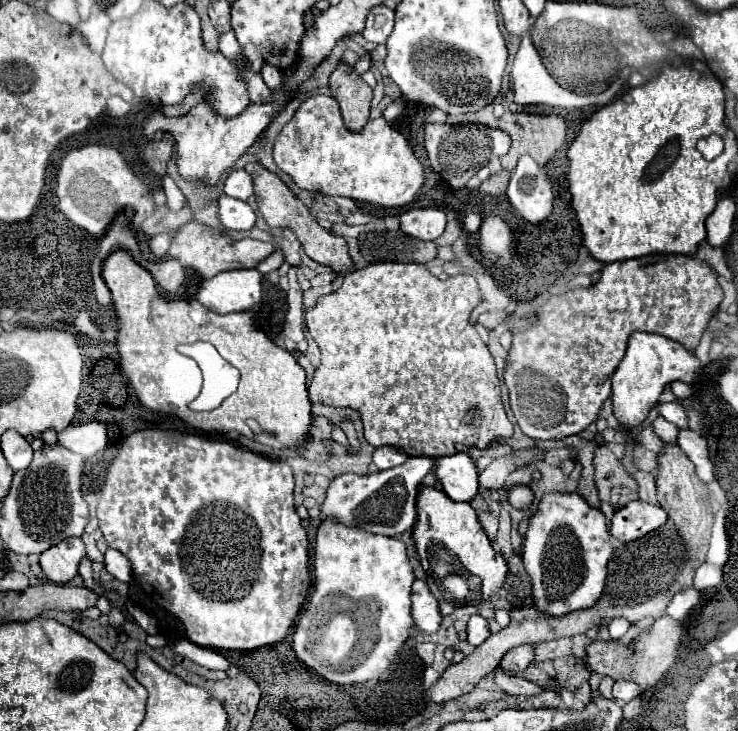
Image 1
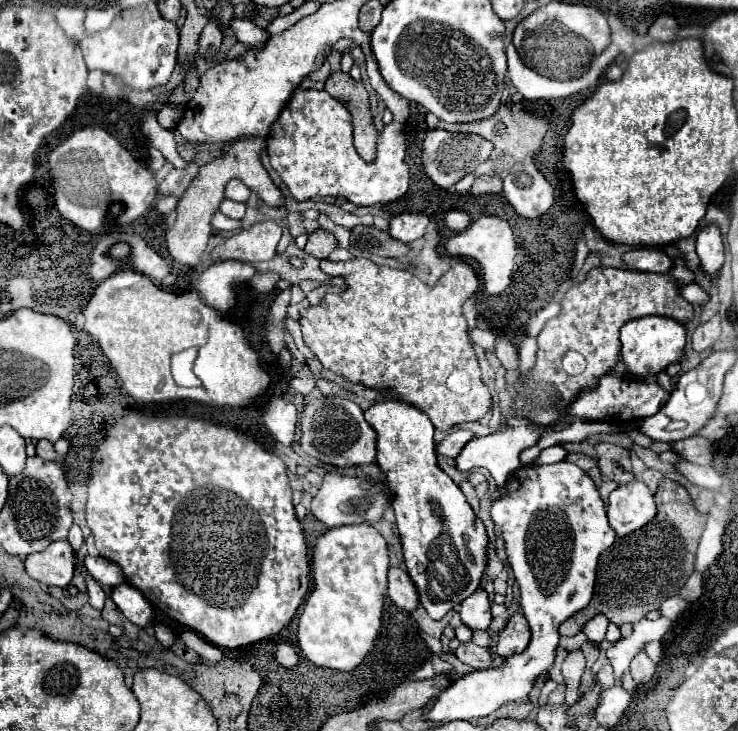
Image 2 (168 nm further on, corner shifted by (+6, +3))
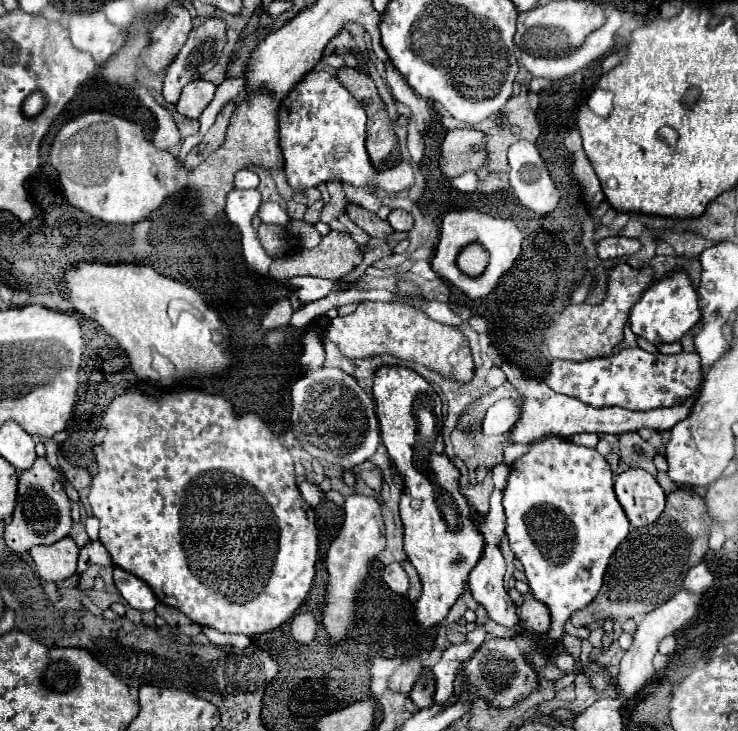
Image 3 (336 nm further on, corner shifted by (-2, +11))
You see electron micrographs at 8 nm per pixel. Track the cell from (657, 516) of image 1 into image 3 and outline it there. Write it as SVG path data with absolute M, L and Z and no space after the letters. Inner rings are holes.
M626 470L616 476L614 490L632 526L652 524L664 510L664 490L646 470Z

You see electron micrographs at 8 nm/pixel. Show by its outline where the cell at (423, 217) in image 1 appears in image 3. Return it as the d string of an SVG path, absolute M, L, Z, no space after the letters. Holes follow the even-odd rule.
M392 210L392 214L388 216L388 224L396 232L410 232L414 226L414 218L406 210Z

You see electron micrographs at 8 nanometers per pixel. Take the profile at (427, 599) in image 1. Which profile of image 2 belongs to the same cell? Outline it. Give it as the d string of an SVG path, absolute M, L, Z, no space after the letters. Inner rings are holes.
M402 568L388 570L388 598L406 612L412 612L418 606L418 592L412 586L410 576Z

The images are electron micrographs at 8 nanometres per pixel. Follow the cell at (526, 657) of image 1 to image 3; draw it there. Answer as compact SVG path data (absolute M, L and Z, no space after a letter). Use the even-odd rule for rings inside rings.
M528 598L522 602L522 606L518 608L518 616L520 616L520 628L528 634L542 634L548 632L550 628L550 616L548 610L544 608L544 604L540 604L534 598Z

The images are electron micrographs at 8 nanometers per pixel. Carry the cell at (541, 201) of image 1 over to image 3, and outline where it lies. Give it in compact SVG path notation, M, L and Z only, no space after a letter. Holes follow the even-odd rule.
M516 142L508 152L510 184L522 206L536 214L548 214L558 206L558 192L548 176L544 160L530 142Z

